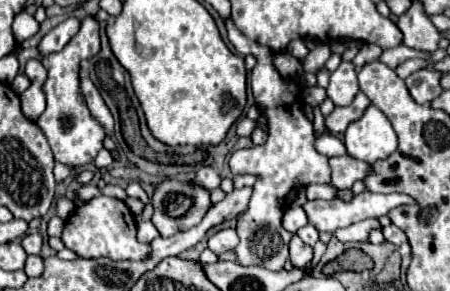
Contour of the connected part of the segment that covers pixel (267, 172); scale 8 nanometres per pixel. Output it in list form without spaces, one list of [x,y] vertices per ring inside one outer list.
[[[225,22],[229,40],[235,46],[235,50],[243,56],[253,54],[257,58],[257,66],[251,72],[251,90],[255,94],[255,104],[259,106],[261,114],[267,120],[267,140],[265,144],[235,150],[229,168],[233,174],[251,174],[257,176],[257,182],[253,186],[253,196],[247,206],[247,210],[239,216],[237,222],[237,234],[241,238],[239,246],[235,248],[237,260],[243,266],[257,264],[267,270],[283,270],[285,260],[289,258],[289,240],[291,232],[287,232],[281,226],[285,202],[291,190],[299,186],[309,184],[329,184],[331,182],[331,168],[327,164],[327,156],[319,154],[313,146],[313,126],[303,114],[303,96],[301,96],[301,84],[299,80],[289,80],[279,74],[279,70],[273,64],[275,52],[255,40],[249,40],[243,36],[233,22]]]

